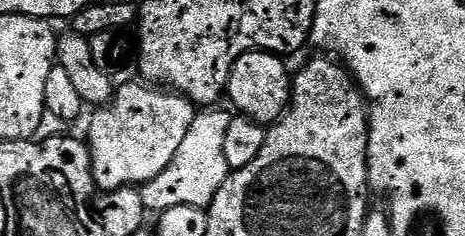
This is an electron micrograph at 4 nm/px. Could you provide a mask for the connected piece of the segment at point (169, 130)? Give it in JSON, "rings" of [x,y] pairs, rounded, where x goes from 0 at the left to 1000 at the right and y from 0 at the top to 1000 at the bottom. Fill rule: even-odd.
{"rings":[[[314,343],[273,347],[254,369],[245,415],[228,449],[206,462],[196,500],[196,725],[204,746],[204,775],[213,801],[262,805],[267,797],[305,797],[316,771],[327,771],[381,661],[381,627],[406,576],[406,542],[424,496],[424,453],[417,432],[394,411],[389,398],[361,390],[331,356]]]}

